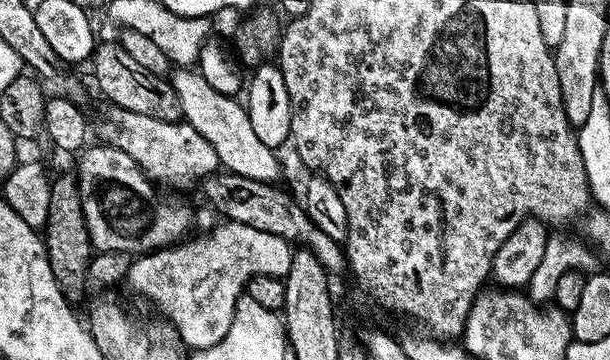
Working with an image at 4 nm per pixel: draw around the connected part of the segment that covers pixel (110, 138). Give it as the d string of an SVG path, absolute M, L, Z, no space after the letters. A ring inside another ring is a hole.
M111 110L110 120L102 127L102 135L107 144L118 147L155 184L167 183L170 187L190 187L213 175L219 170L220 164L216 157L216 149L192 129L192 125L185 121L169 123L168 121L156 121L152 117L144 117L140 113Z

